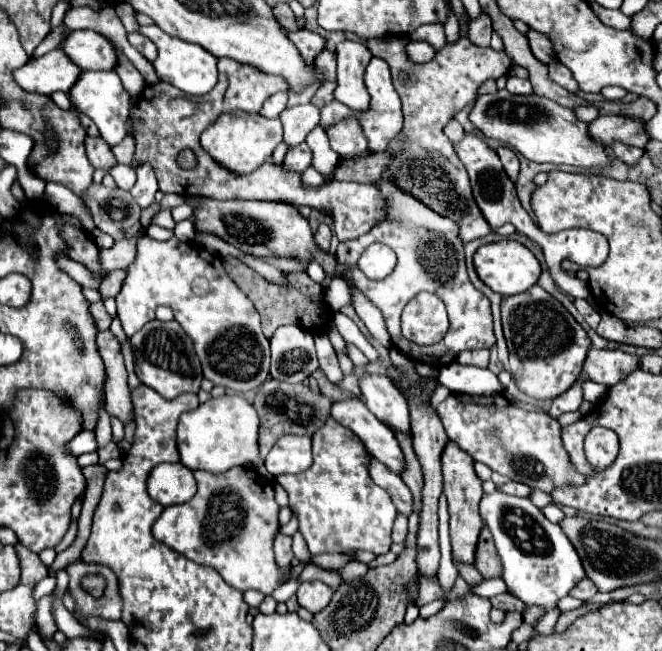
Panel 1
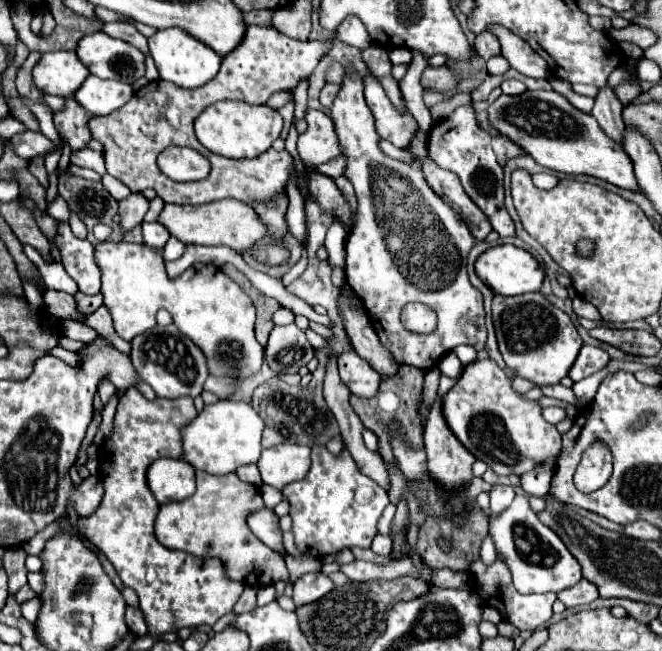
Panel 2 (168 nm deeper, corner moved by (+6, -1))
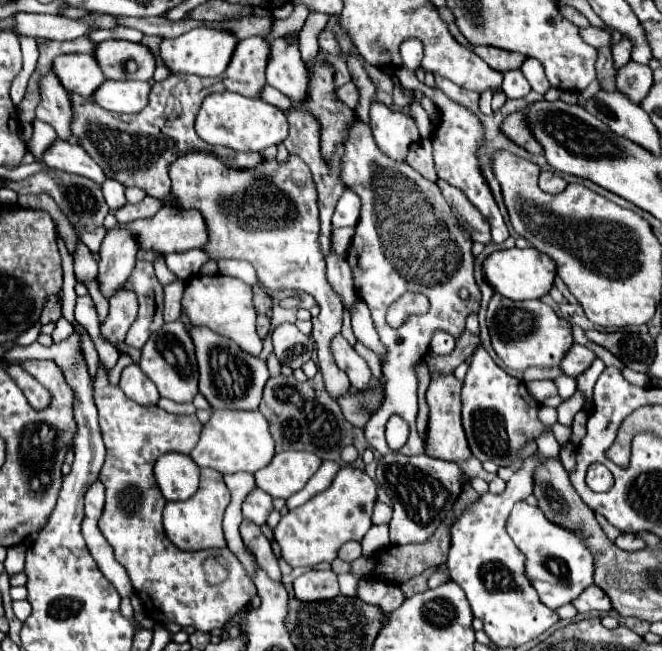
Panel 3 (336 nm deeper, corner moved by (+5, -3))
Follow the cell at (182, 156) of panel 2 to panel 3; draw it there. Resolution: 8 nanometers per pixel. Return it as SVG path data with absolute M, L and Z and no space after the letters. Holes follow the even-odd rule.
M190 152L178 156L170 166L168 166L170 178L172 178L172 196L178 198L182 208L196 208L202 210L206 218L206 226L210 226L210 242L204 246L204 252L214 258L236 258L236 260L246 260L254 266L258 280L272 290L296 290L296 292L308 292L316 298L320 306L320 314L312 318L314 330L312 338L318 346L318 366L324 378L326 392L338 400L340 396L350 392L350 380L348 376L336 366L330 342L336 334L340 334L342 326L342 304L338 302L338 296L334 290L330 290L330 284L326 282L326 264L320 254L318 246L318 204L316 204L316 190L314 182L310 178L308 166L300 160L290 156L286 164L278 164L274 158L264 160L260 166L250 168L250 170L228 170L228 166L212 154L206 152Z

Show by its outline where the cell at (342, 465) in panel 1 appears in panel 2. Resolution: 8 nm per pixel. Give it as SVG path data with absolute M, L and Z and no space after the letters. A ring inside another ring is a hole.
M313 446L311 462L313 464L307 476L283 490L283 496L291 504L291 532L299 552L323 558L351 546L369 548L377 534L377 520L389 504L387 492L357 468L347 450L335 458L325 446Z

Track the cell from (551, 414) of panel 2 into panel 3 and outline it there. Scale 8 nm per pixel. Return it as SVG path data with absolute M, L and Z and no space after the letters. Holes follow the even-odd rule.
M542 406L540 412L538 412L538 418L546 424L546 426L552 426L558 422L558 414L556 414L556 408L550 408L550 406Z

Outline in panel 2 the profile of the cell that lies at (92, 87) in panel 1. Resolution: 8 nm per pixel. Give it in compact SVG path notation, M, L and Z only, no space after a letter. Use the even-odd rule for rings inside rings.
M89 76L89 80L77 90L75 98L91 116L107 116L125 106L133 94L135 90L129 84Z

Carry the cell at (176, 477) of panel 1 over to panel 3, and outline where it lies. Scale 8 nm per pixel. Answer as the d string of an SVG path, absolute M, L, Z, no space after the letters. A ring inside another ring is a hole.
M170 452L158 458L154 476L166 500L188 500L198 490L200 468L186 454Z

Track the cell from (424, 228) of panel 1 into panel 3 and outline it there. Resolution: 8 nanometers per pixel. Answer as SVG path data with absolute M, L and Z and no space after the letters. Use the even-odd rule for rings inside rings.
M358 116L348 126L348 136L344 142L344 156L342 156L342 170L340 180L346 188L356 192L360 196L362 208L360 208L360 220L356 226L356 234L352 240L352 246L346 252L346 260L352 268L354 288L360 300L364 300L370 308L374 328L380 336L380 342L386 346L386 354L382 356L382 376L386 380L384 392L386 402L384 406L372 414L370 422L364 428L366 440L372 448L376 448L380 454L398 452L404 456L418 456L424 454L424 442L420 434L416 432L416 414L418 414L418 400L416 400L416 388L418 388L418 376L416 368L424 360L424 356L430 350L432 336L442 330L448 332L454 340L458 340L464 334L466 318L470 314L478 314L480 310L480 290L474 282L474 256L472 256L472 238L470 234L460 226L460 222L454 218L448 202L444 200L438 186L424 176L420 176L414 168L410 168L406 162L394 162L374 142L372 130L366 122L362 122ZM406 292L422 292L430 300L430 308L426 314L412 314L400 328L392 328L386 324L386 310L392 302L396 302ZM392 414L402 416L402 420L410 426L408 442L400 450L390 450L384 438L384 426Z

